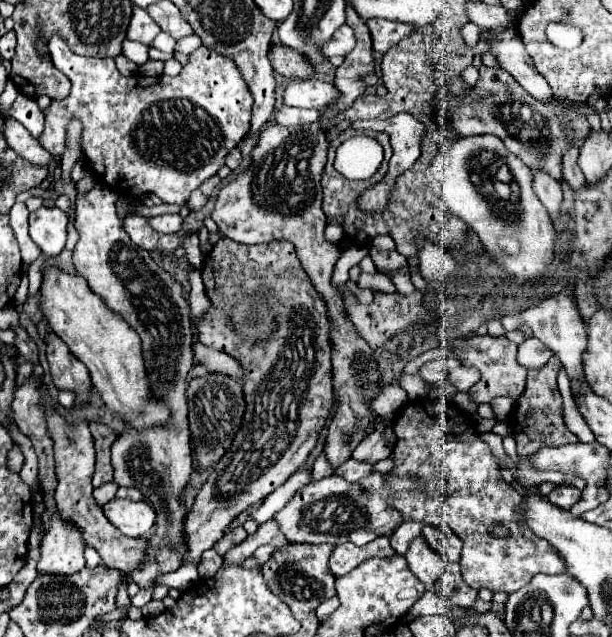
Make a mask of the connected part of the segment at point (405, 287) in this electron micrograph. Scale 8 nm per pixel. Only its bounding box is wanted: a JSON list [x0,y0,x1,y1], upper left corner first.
[387,271,415,295]

